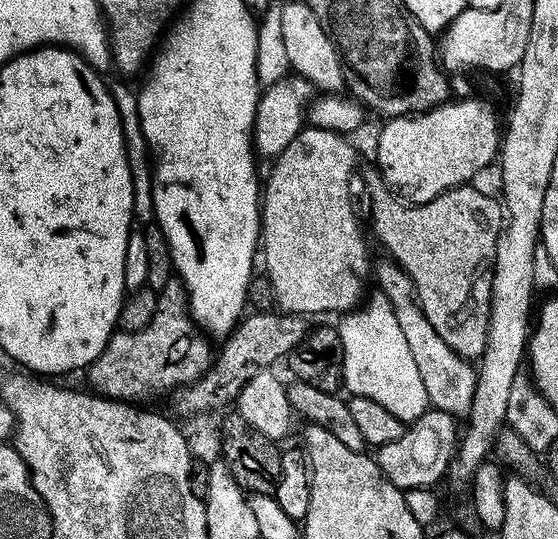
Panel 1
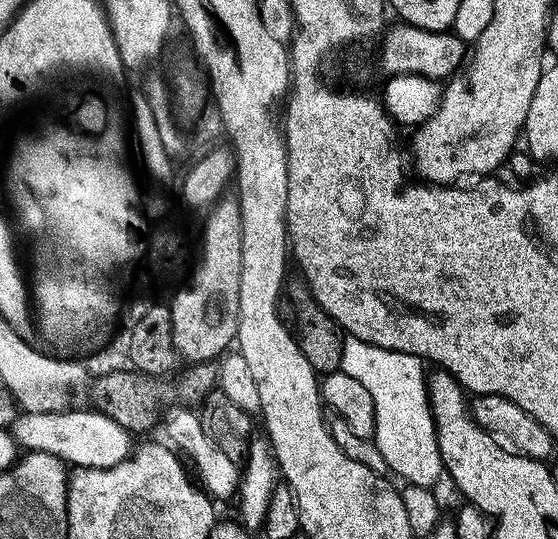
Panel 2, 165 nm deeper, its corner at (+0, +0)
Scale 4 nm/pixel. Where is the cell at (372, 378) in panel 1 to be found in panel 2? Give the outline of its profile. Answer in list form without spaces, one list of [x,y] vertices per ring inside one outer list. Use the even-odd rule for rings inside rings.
[[[347,337],[343,348],[340,370],[357,379],[366,387],[374,402],[375,434],[373,445],[383,462],[409,485],[433,489],[443,476],[443,464],[438,450],[435,424],[429,406],[427,377],[417,357],[395,353],[393,358],[384,358],[381,349],[362,342],[356,337]]]

